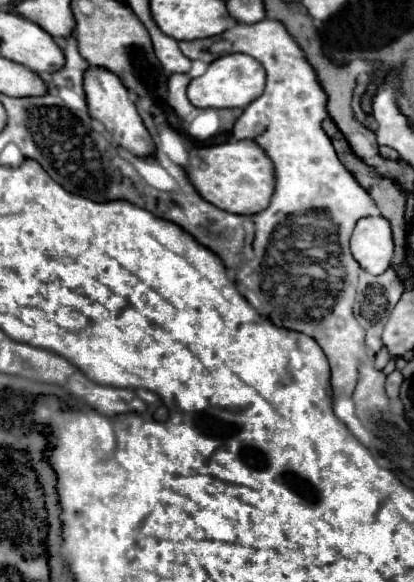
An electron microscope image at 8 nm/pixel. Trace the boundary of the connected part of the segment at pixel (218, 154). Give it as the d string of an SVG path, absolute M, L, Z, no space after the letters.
M251 139L191 149L187 177L205 201L235 215L255 215L263 211L269 205L275 189L273 163Z

